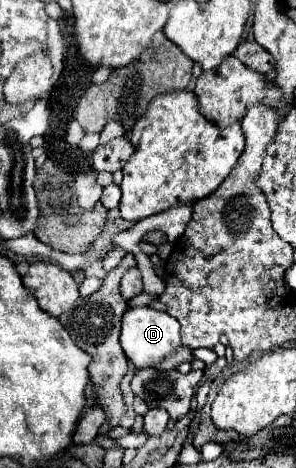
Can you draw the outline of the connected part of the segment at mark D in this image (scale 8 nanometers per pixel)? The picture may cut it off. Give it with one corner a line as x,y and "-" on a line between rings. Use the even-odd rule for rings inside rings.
131,307
125,311
123,323
121,323
121,347
137,369
153,367
155,363
163,361
165,355
175,351
175,347
179,345
181,345
179,321
169,313
157,311
151,307

